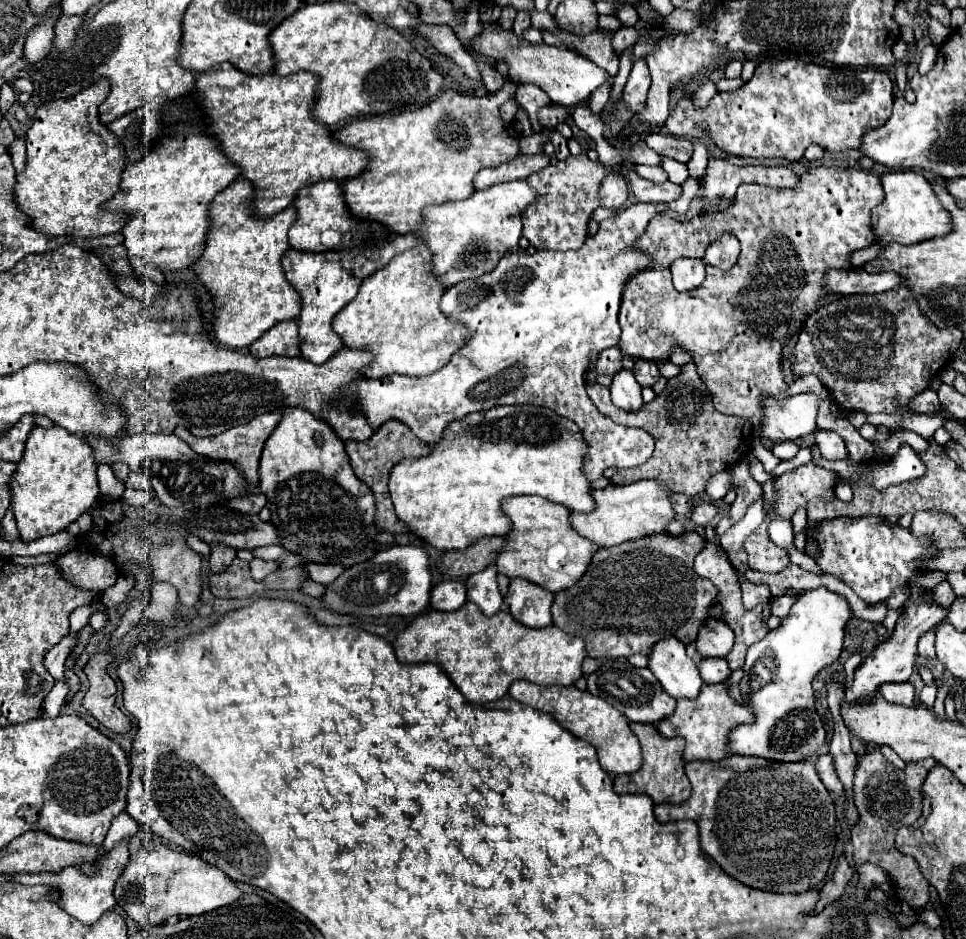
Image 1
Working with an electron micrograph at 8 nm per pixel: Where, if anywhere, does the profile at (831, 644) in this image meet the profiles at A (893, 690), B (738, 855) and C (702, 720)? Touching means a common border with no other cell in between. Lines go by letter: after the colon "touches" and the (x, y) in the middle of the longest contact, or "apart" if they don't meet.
A: apart
B: touches (772, 759)
C: touches (740, 725)

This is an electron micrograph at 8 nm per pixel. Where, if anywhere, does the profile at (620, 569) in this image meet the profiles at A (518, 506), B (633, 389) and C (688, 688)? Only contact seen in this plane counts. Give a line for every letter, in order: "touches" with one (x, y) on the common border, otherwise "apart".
A: touches (581, 576)
B: apart
C: touches (662, 639)

